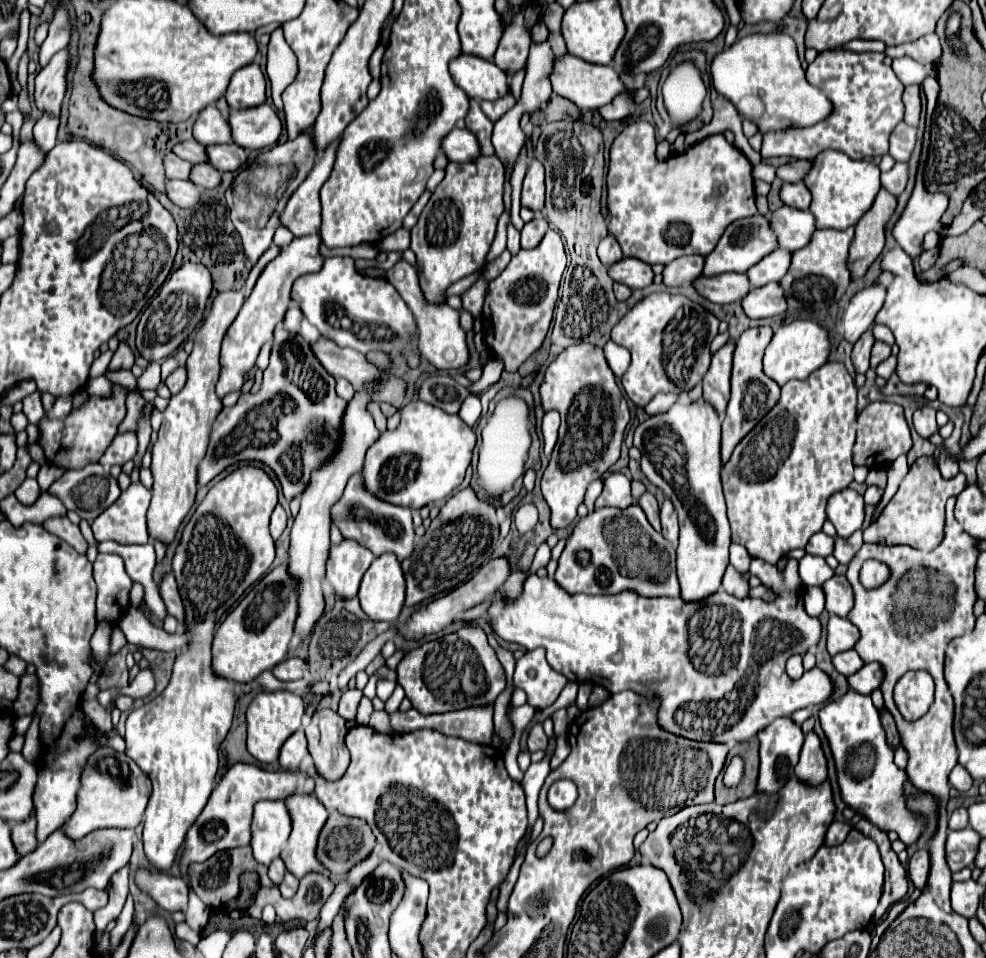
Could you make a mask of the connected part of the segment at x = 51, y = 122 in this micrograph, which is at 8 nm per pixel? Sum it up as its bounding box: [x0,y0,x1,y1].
[34,112,58,150]

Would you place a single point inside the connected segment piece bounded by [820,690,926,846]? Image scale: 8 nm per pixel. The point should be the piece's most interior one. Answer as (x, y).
(870, 783)

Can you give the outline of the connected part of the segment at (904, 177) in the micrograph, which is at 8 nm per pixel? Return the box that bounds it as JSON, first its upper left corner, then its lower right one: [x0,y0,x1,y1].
[882,162,908,194]

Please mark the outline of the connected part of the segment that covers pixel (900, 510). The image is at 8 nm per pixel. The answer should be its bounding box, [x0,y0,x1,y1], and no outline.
[864,456,966,550]

